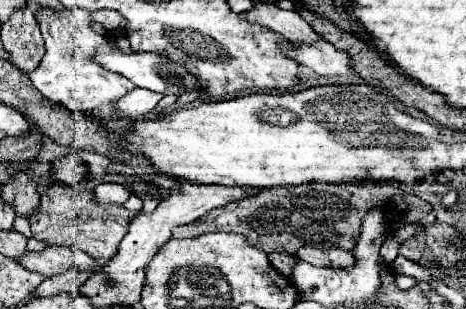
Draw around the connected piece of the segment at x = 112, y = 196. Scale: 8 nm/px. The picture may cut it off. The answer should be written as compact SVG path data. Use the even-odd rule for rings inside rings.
M106 182L96 187L95 195L99 203L120 203L122 205L130 197L130 191L121 184Z

